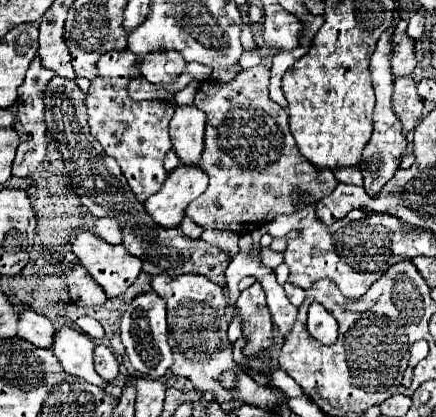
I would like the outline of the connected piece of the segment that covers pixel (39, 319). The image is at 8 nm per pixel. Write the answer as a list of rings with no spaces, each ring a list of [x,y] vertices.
[[[21,308],[21,310],[17,310],[17,314],[19,314],[17,336],[33,342],[35,346],[49,348],[51,342],[53,342],[53,334],[55,334],[53,324],[45,316],[33,312],[31,308]]]

